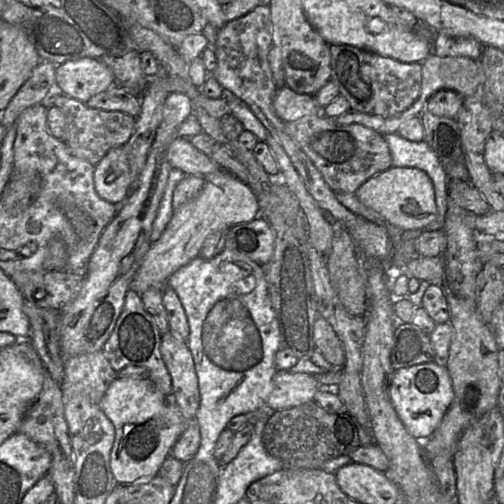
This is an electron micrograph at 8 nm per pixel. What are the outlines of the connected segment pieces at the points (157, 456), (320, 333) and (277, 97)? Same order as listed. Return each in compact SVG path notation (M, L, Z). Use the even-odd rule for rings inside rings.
M117 377L104 393L100 408L115 431L110 469L115 481L124 485L149 481L158 475L161 464L189 422L172 399L166 397L149 378ZM125 424L133 425L128 434L123 433Z
M317 316L313 324L313 340L316 350L333 366L343 367L345 353L331 324Z
M285 85L276 89L272 105L277 117L285 123L320 113L322 109L313 95L295 93Z

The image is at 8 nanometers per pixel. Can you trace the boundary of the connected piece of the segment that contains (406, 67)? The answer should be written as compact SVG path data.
M328 44L328 45L330 52L330 67L331 67L330 81L334 82L335 85L337 86L339 95L344 97L348 101L350 110L354 112L362 112L374 116L381 116L383 118L388 118L395 116L403 112L407 108L409 108L419 96L421 89L421 63L417 63L417 62L403 63L398 60L381 56L376 53L368 52L347 44Z

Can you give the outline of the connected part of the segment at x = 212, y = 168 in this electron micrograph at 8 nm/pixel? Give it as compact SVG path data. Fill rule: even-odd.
M176 137L167 149L167 159L172 168L179 169L184 175L207 175L216 172L221 167L197 150L184 137Z

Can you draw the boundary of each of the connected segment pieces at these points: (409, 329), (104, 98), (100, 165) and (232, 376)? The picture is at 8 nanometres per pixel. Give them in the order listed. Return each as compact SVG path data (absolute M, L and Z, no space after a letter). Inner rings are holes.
M397 322L390 355L392 368L398 370L422 363L436 362L446 367L446 361L437 358L430 337L411 323Z
M117 85L92 96L86 105L90 108L119 111L136 119L140 114L141 96L131 93Z
M123 146L111 149L94 167L96 194L104 201L121 205L131 191L132 176Z
M224 248L211 259L199 256L179 268L166 286L177 294L185 312L191 352L198 379L200 428L206 421L208 435L219 437L236 415L259 412L266 407L272 379L278 371L275 354L280 333L262 266Z

